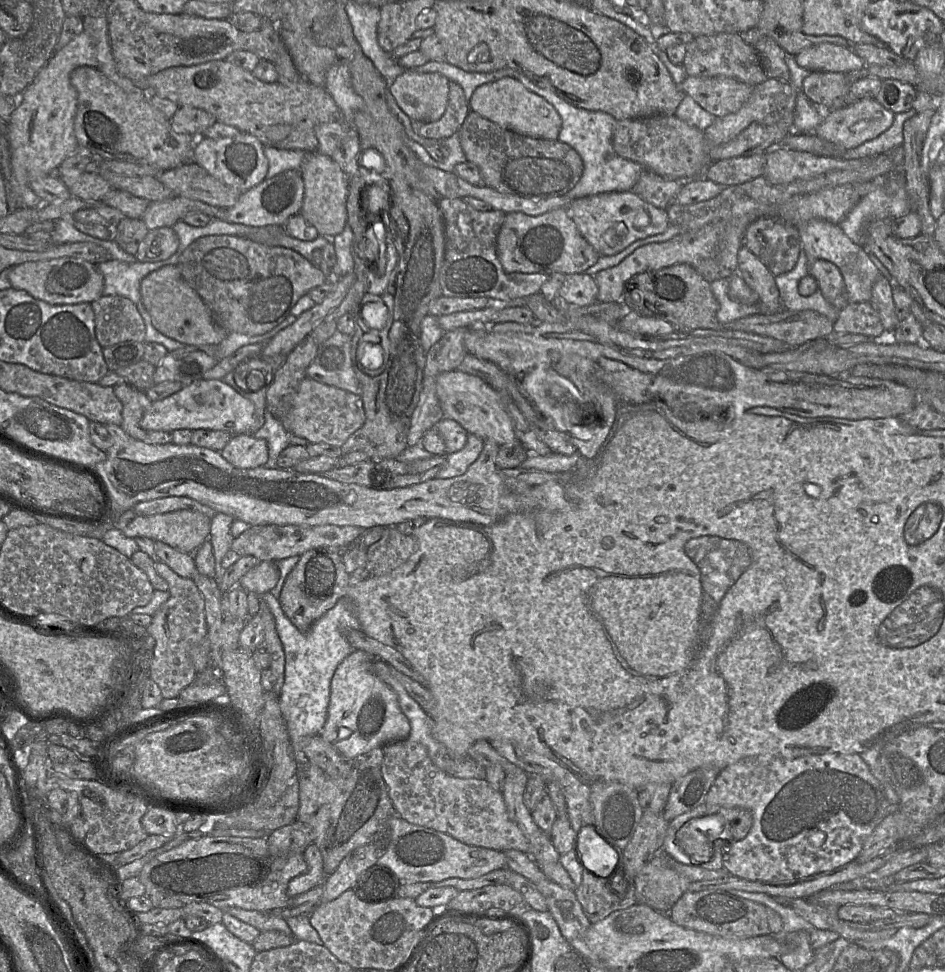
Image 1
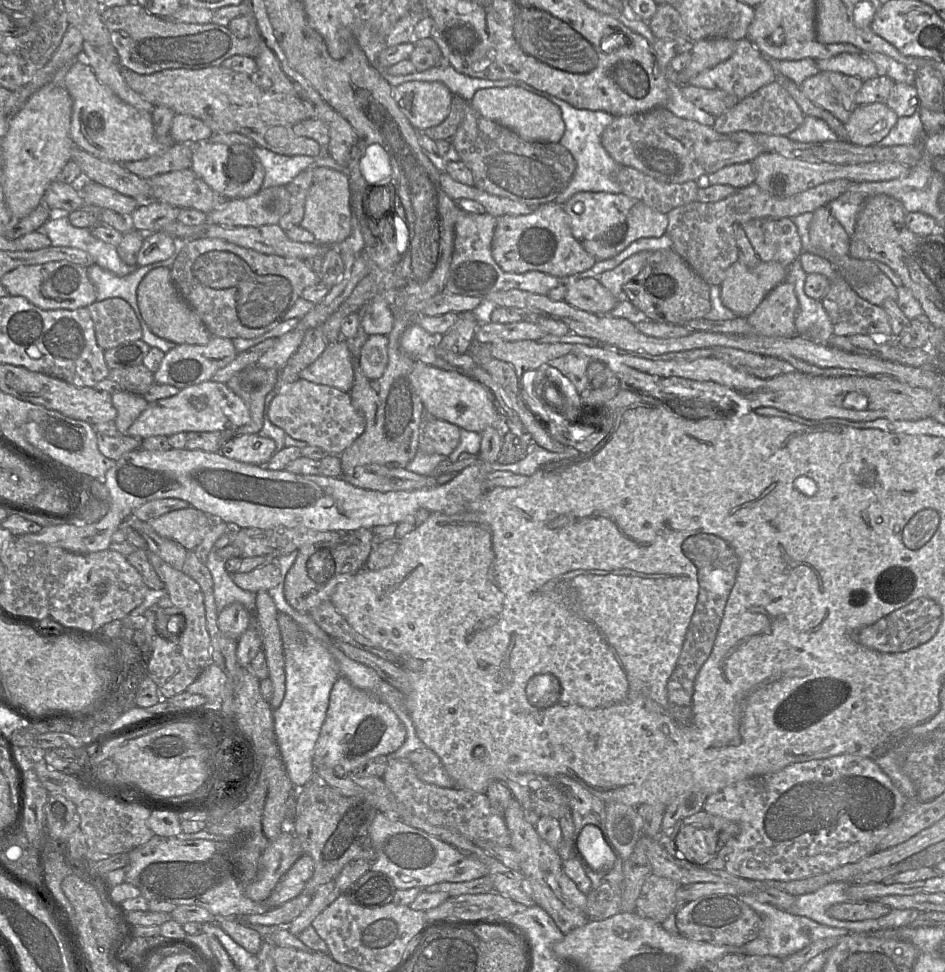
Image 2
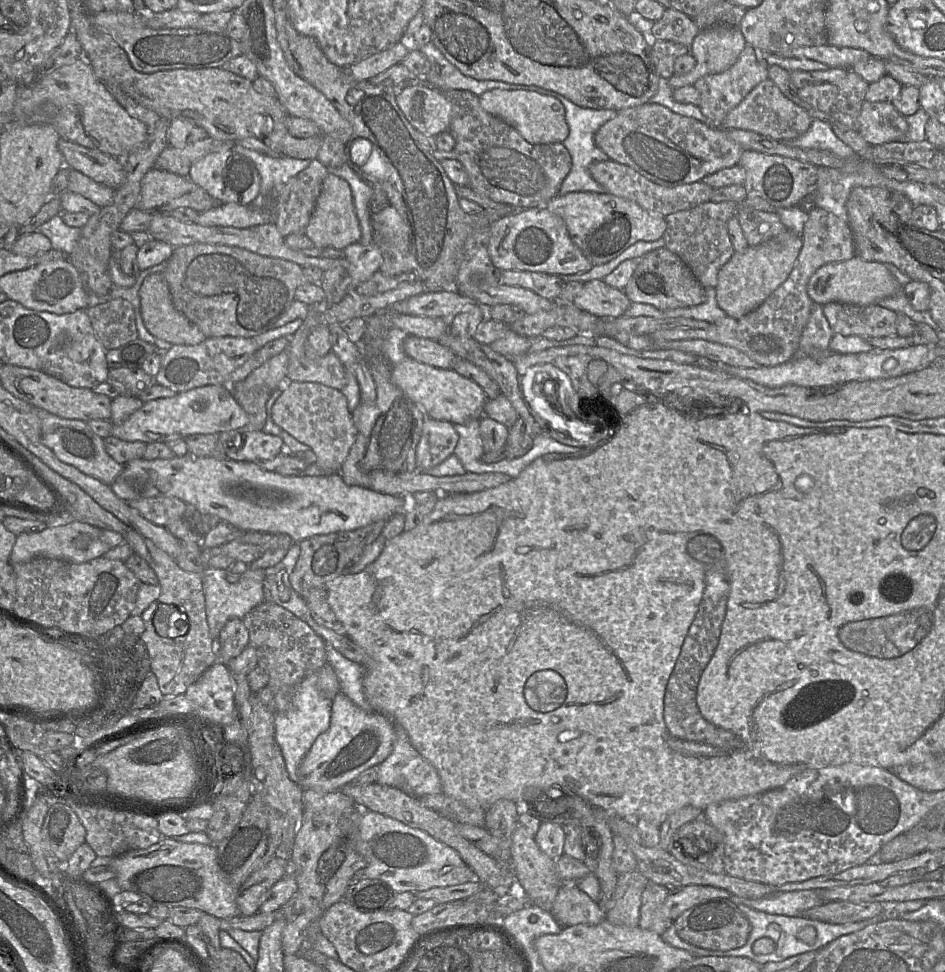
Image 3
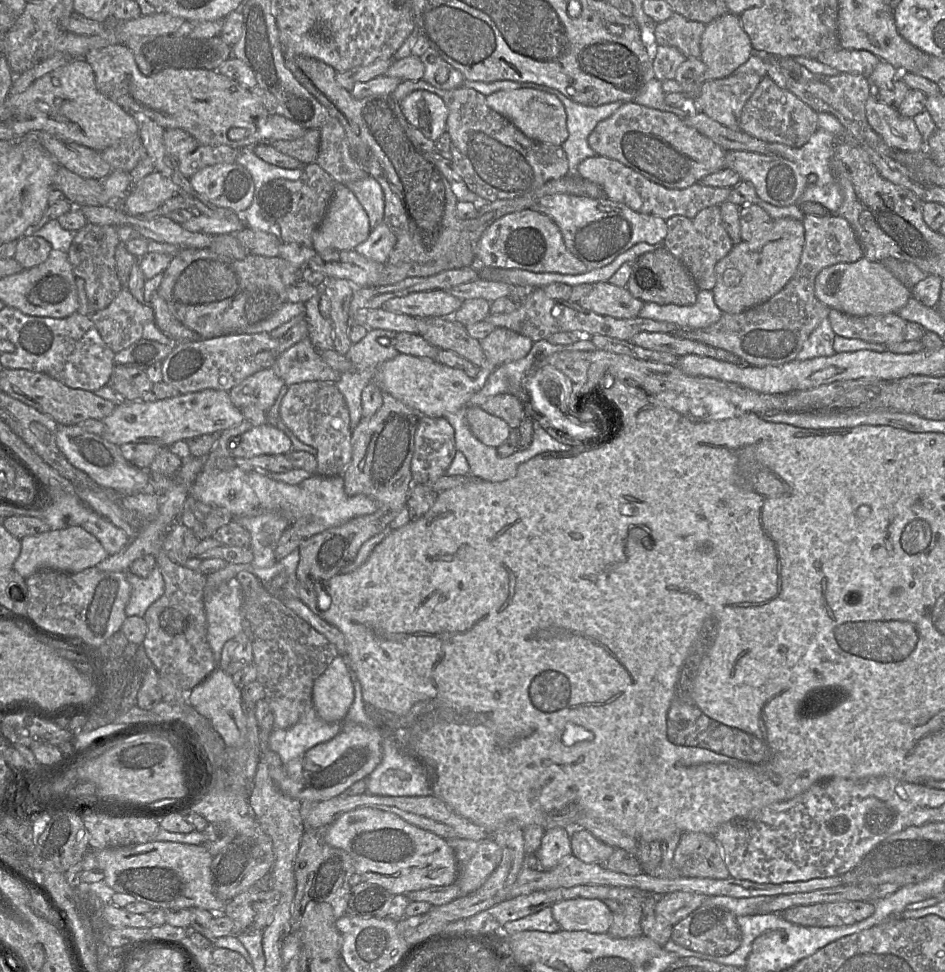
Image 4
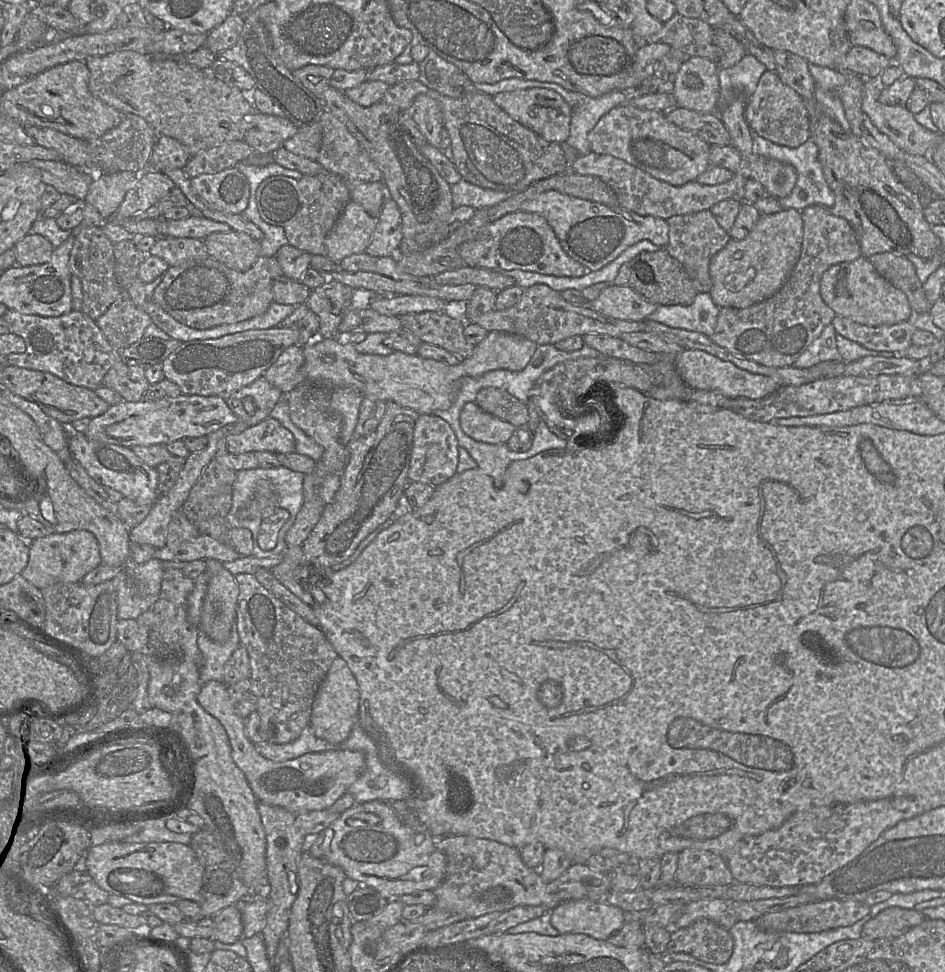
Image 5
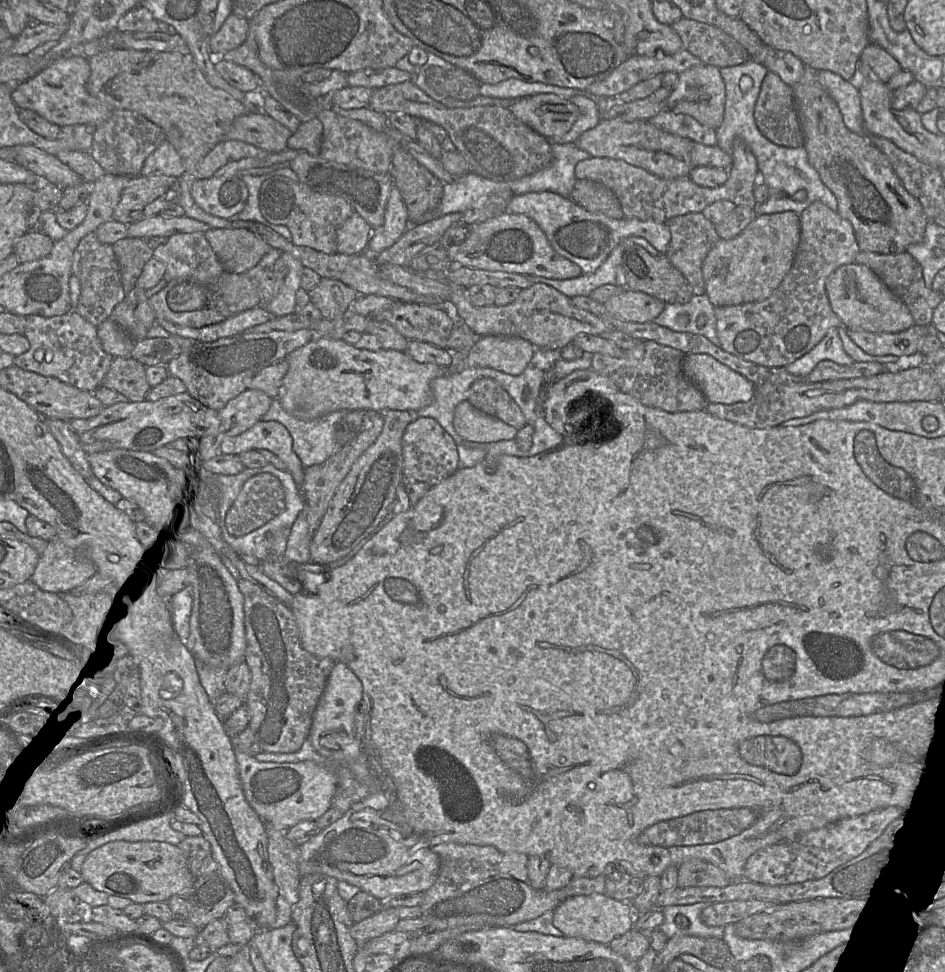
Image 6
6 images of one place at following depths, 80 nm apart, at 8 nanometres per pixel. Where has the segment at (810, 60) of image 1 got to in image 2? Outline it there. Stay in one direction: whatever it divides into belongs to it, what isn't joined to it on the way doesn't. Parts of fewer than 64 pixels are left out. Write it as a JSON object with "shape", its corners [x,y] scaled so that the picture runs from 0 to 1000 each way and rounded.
{"shape":[[[889,55],[876,61],[861,62],[868,73],[888,74],[913,83],[929,78],[927,67],[917,57]]]}

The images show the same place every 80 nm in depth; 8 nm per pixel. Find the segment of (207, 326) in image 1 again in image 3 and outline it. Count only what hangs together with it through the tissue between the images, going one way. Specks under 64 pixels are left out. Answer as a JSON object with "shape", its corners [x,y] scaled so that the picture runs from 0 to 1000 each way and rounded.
{"shape":[[[162,281],[152,287],[147,306],[150,329],[162,346],[182,355],[208,355],[218,349],[212,338],[184,316],[171,281]]]}

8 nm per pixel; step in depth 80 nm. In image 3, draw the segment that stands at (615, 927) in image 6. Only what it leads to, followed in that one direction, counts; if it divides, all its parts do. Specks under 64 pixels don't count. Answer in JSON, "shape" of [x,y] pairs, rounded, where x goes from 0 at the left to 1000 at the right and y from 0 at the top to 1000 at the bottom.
{"shape":[[[610,906],[596,907],[585,930],[584,940],[595,954],[613,951],[632,952],[640,945],[633,929],[610,912]]]}

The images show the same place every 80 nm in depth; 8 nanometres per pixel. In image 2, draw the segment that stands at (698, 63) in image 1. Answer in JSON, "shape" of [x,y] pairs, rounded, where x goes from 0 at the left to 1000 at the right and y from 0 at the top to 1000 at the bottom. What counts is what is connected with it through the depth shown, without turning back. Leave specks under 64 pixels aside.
{"shape":[[[790,40],[779,42],[776,56],[758,68],[745,72],[730,81],[729,86],[748,92],[763,92],[782,101],[787,102],[803,91],[820,82],[822,76],[815,68],[814,62]]]}

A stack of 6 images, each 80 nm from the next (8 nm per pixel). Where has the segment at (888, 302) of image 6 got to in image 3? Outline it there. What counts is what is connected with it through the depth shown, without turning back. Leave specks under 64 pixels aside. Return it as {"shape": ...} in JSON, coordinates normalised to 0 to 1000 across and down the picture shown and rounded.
{"shape":[[[908,263],[869,274],[858,284],[854,293],[856,306],[870,315],[878,311],[909,315],[929,313],[931,309],[945,305],[953,297],[953,292],[937,272],[919,270]]]}

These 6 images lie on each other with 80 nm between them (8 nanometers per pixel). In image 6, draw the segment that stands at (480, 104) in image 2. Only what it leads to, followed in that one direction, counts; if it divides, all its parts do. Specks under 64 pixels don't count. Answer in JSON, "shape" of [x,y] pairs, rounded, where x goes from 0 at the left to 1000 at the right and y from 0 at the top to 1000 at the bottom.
{"shape":[[[570,96],[551,101],[543,101],[543,106],[535,112],[578,143],[598,139],[614,119],[614,113],[610,108],[584,96]]]}

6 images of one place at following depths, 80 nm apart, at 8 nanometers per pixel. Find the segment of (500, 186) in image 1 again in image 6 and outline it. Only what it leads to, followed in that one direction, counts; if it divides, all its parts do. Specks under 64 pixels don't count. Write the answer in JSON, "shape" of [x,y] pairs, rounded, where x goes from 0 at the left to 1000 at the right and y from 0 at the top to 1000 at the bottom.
{"shape":[[[428,84],[396,93],[390,111],[411,119],[415,116],[429,116],[442,124],[467,130],[477,142],[483,155],[493,164],[496,177],[522,186],[547,185],[579,172],[585,165],[581,144],[530,109],[474,111],[454,100],[438,84]]]}

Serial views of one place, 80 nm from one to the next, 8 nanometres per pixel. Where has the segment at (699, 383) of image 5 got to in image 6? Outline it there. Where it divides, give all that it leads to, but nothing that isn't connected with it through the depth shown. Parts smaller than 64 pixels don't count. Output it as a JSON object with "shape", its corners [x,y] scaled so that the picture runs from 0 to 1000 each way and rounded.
{"shape":[[[728,364],[723,382],[752,415],[776,416],[793,413],[799,395],[750,364]]]}

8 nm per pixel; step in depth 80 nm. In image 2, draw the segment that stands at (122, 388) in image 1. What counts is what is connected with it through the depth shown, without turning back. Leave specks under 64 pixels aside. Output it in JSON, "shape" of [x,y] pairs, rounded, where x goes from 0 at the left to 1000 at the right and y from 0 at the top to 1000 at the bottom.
{"shape":[[[127,401],[119,405],[119,416],[124,423],[122,438],[128,448],[133,448],[137,439],[158,415],[149,405]]]}

